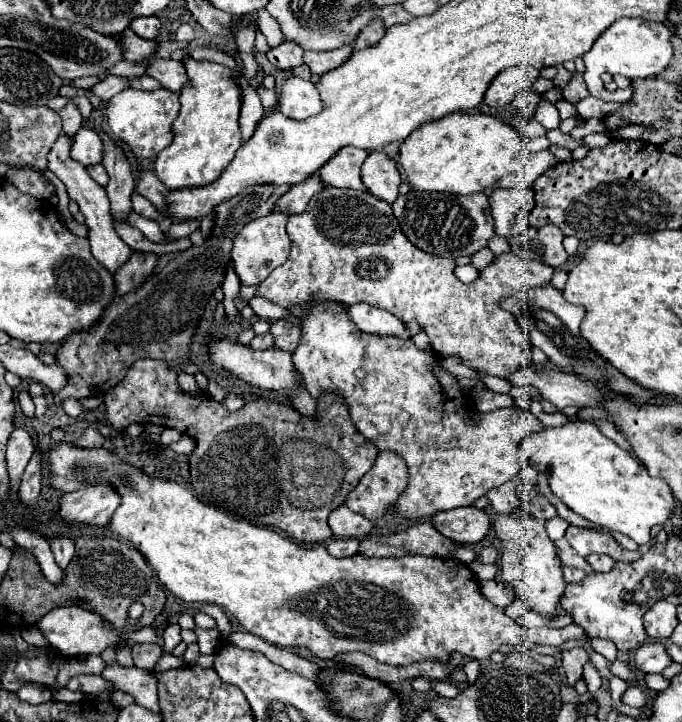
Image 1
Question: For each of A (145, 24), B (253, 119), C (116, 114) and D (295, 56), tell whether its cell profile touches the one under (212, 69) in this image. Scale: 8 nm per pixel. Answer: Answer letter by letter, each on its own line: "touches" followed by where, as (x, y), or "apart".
A: apart
B: touches (239, 109)
C: touches (171, 125)
D: apart

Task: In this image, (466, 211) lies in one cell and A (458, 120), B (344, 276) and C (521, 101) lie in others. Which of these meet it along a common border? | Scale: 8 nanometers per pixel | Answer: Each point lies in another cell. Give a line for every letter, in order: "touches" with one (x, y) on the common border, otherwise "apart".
A: touches (446, 192)
B: touches (411, 242)
C: apart

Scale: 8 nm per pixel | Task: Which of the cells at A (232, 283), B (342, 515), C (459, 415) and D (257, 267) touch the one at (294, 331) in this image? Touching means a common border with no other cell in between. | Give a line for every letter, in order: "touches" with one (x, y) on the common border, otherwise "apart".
A: apart
B: apart
C: touches (300, 336)
D: apart

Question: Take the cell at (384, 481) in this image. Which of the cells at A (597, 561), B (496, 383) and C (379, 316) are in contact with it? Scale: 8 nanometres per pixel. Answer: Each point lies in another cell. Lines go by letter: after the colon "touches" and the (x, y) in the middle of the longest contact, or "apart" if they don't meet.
A: apart
B: apart
C: apart

